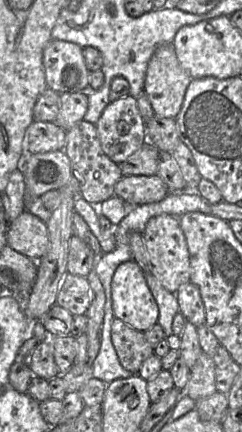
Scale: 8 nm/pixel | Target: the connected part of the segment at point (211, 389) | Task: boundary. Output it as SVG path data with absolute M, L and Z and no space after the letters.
M202 352L193 367L190 368L190 377L184 394L197 401L217 392L215 370L216 365L212 357Z

